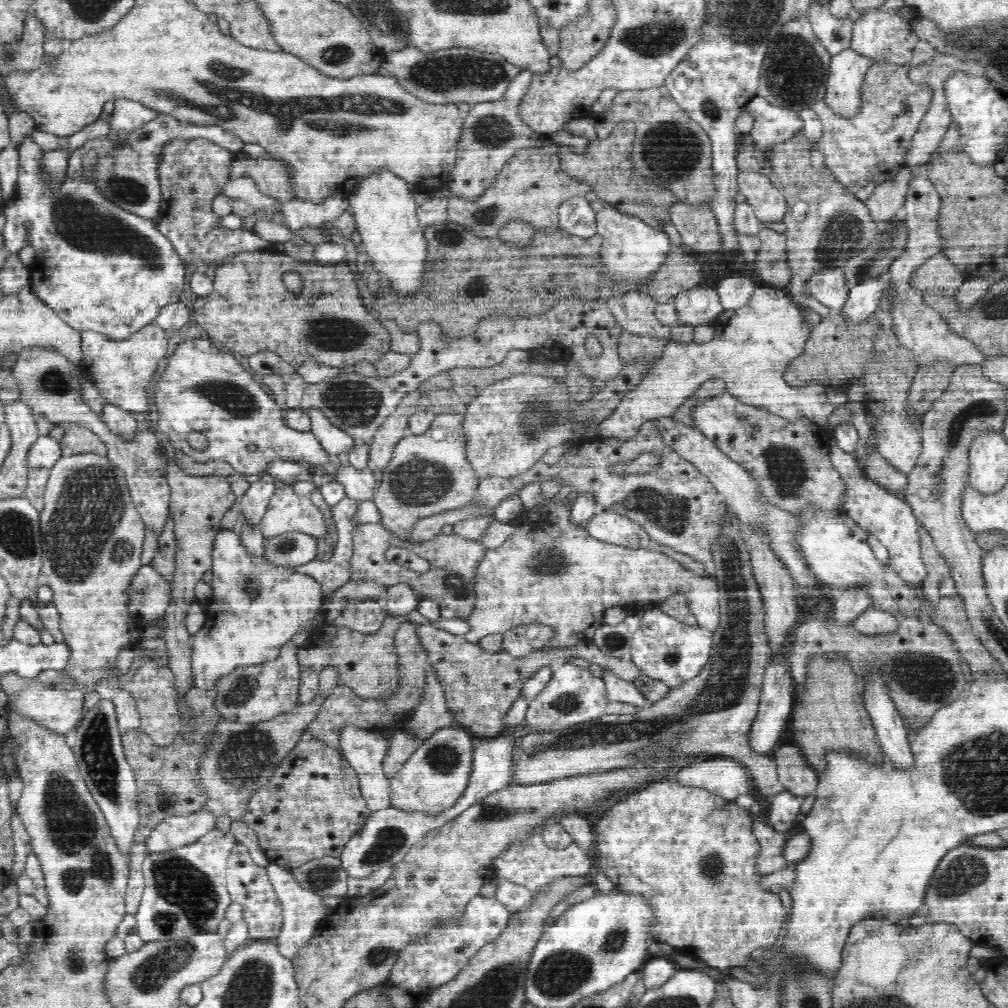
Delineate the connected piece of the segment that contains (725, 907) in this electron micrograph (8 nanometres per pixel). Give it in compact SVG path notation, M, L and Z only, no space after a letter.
M665 778L648 785L648 788L632 794L624 794L624 800L619 800L610 810L606 811L602 820L594 824L592 828L596 835L594 843L599 854L600 868L604 870L606 877L618 891L632 892L635 895L646 896L654 907L655 914L658 915L658 924L654 926L654 934L660 942L668 943L680 954L692 959L702 960L703 964L716 968L720 971L743 970L743 966L750 962L750 952L756 948L764 948L766 944L772 944L779 939L781 926L784 926L784 906L778 893L764 890L762 878L764 876L756 873L755 865L758 853L756 837L752 834L752 825L755 818L749 811L740 808L734 801L726 800L721 796L708 792L706 789L682 786L674 778Z

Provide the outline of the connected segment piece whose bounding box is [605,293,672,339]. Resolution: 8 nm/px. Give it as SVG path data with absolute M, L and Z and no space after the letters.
M625 293L605 300L610 304L619 324L634 335L647 335L654 339L666 339L672 328L658 321L654 312L658 301L641 293Z

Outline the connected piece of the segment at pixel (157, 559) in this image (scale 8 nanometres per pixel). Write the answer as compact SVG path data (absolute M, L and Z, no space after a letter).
M171 513L166 520L166 526L164 530L160 532L159 537L159 548L157 549L154 558L151 560L149 565L156 569L164 579L166 583L171 586L171 582L176 570L176 537L174 532L174 521L171 517Z

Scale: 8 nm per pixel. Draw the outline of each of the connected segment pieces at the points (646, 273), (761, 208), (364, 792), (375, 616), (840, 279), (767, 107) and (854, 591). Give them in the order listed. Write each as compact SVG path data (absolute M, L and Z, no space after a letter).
M603 203L603 209L595 215L597 234L604 241L604 263L610 268L611 275L619 276L619 279L648 280L674 248L664 231L652 228L639 218L618 212L609 203Z
M739 171L738 193L746 197L752 205L754 215L763 223L782 221L787 211L787 202L780 189L764 174L752 171Z
M342 726L338 732L342 757L356 770L360 778L360 792L370 812L382 811L391 808L390 782L384 775L382 761L387 755L389 740L381 733L356 728L355 726Z
M366 598L348 604L340 616L332 622L337 628L348 627L362 634L370 635L378 632L386 618L385 605L380 599Z
M824 267L814 271L805 284L808 294L821 304L839 312L848 302L849 289L846 287L844 270L840 267Z
M758 95L747 102L743 110L754 117L750 136L752 144L761 151L769 153L775 144L792 138L803 128L803 120L799 113L774 106Z
M852 587L847 591L839 592L839 596L832 601L832 613L833 617L836 618L836 622L848 625L852 625L853 619L861 611L872 607L870 593L860 589L860 587Z

